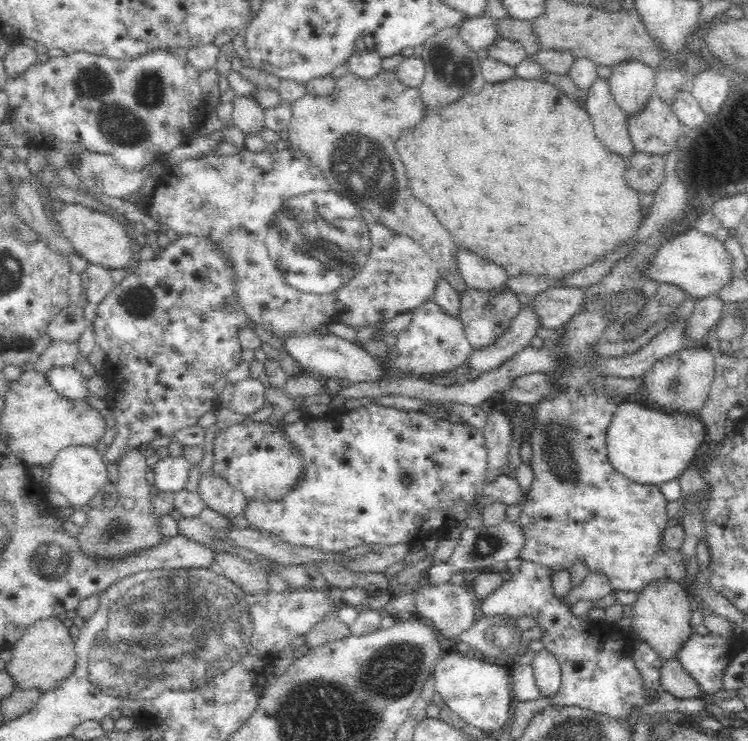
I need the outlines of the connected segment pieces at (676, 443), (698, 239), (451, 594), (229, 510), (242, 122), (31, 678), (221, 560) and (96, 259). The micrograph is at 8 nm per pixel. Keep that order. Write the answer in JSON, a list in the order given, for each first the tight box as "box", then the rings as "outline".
[{"box":[606,400,706,485],"outline":[[[618,400],[606,431],[608,463],[616,473],[640,485],[660,485],[679,479],[705,447],[706,427],[698,415],[648,409]]]},{"box":[644,223,732,300],"outline":[[[690,223],[662,244],[644,275],[658,280],[658,284],[671,284],[679,288],[688,298],[704,300],[714,294],[719,296],[720,290],[732,282],[732,261],[732,254],[723,242],[716,239],[716,235],[704,234]]]},{"box":[413,582,479,641],"outline":[[[450,582],[436,587],[426,585],[421,586],[419,590],[414,592],[413,614],[428,620],[438,630],[440,636],[449,641],[458,637],[464,630],[470,628],[476,622],[479,617],[476,604],[475,596],[470,594],[465,587],[458,587]]]},{"box":[196,469,247,518],"outline":[[[211,469],[200,474],[196,490],[204,502],[205,508],[216,511],[225,518],[244,514],[247,498],[240,491],[234,489],[222,476]]]},{"box":[232,95,265,135],"outline":[[[234,95],[232,120],[237,129],[246,135],[256,135],[264,128],[265,109],[252,95]]]},{"box":[6,616,77,692],"outline":[[[57,616],[38,619],[28,626],[24,634],[10,649],[12,658],[6,671],[10,673],[16,687],[22,689],[40,688],[44,692],[53,689],[74,670],[77,654],[75,641],[68,631],[68,626]]]},{"box":[207,551,268,594],"outline":[[[218,551],[214,553],[213,561],[207,566],[214,574],[222,574],[233,584],[236,584],[242,591],[250,594],[266,592],[268,579],[261,566],[254,562],[230,553]]]},{"box":[54,202,133,269],"outline":[[[54,202],[54,215],[62,227],[62,234],[72,244],[72,247],[82,258],[88,260],[88,264],[99,264],[107,269],[126,269],[132,262],[133,240],[126,233],[127,230],[120,221],[104,208],[85,203],[68,204]]]}]

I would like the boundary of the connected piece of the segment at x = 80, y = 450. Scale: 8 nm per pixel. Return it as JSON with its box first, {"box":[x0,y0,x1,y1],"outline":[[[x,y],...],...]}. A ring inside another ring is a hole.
{"box":[48,446,108,507],"outline":[[[68,446],[59,451],[54,461],[49,465],[48,484],[52,491],[64,495],[73,507],[82,507],[94,498],[95,494],[104,490],[108,481],[107,464],[105,460],[88,446]]]}

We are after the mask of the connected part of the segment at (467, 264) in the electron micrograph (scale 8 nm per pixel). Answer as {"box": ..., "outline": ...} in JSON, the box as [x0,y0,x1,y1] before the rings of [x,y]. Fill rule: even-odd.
{"box":[456,247,509,293],"outline":[[[458,247],[456,250],[456,264],[467,287],[486,293],[503,289],[509,277],[501,266],[478,257],[466,248]]]}

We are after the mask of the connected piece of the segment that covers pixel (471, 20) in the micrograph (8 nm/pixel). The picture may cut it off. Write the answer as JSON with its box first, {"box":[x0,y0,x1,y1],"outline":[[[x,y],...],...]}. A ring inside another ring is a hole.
{"box":[458,16,496,51],"outline":[[[490,16],[468,17],[458,27],[458,37],[474,51],[486,49],[496,37],[496,24]]]}

